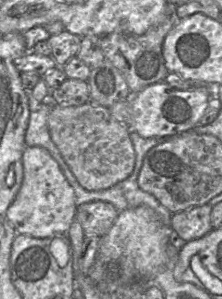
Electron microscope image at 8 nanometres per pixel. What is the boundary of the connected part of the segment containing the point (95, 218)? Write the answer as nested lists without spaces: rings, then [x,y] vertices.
[[[92,201],[79,205],[76,219],[79,221],[85,236],[103,237],[112,227],[119,211],[109,202]]]

